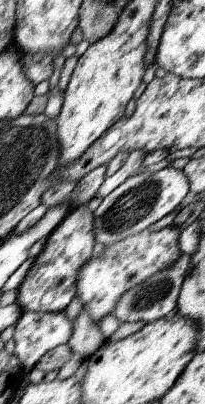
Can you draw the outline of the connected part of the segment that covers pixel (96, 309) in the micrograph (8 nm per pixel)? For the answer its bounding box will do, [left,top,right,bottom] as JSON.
[76,226,182,324]

